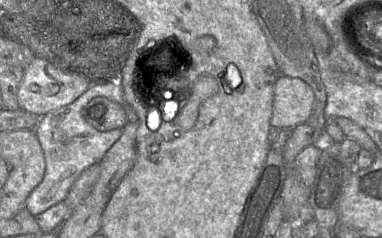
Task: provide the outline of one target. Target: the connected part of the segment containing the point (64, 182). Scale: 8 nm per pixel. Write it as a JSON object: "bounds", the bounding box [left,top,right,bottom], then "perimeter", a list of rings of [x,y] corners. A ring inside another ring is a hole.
{"bounds":[26,79,128,216],"perimeter":[[[109,79],[106,82],[91,83],[90,87],[80,95],[76,100],[68,105],[62,106],[52,110],[39,119],[35,127],[35,134],[38,138],[40,146],[43,151],[45,170],[42,181],[31,191],[26,199],[26,208],[33,215],[36,216],[51,206],[63,201],[72,184],[78,176],[89,166],[99,163],[107,152],[107,150],[119,139],[122,134],[122,129],[116,128],[109,131],[99,131],[89,125],[82,116],[83,107],[94,97],[103,96],[116,103],[120,102],[122,105],[128,104],[124,99],[124,93],[121,85],[116,79]]]}

